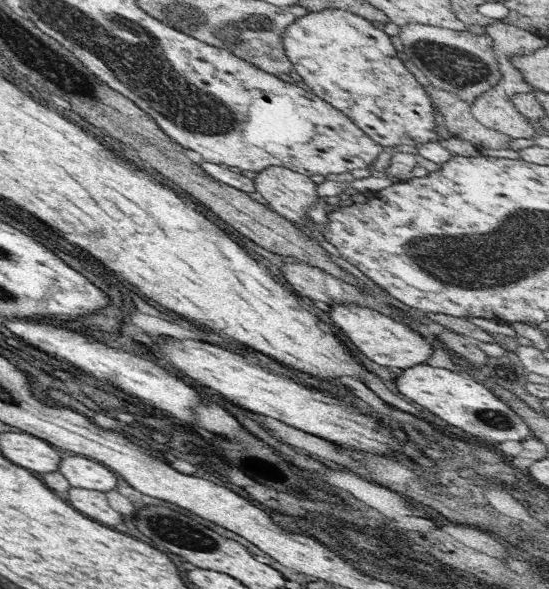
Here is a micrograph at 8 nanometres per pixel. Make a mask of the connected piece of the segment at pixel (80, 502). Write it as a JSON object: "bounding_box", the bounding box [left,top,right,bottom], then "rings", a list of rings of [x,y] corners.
{"bounding_box":[67,489,123,525],"rings":[[[69,489],[69,497],[67,501],[71,501],[71,505],[85,513],[87,517],[99,521],[99,523],[107,523],[107,525],[119,525],[123,523],[121,514],[111,506],[107,500],[105,492],[93,491],[90,489]]]}

